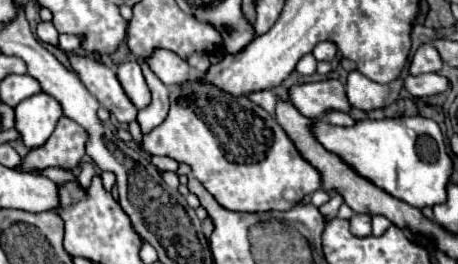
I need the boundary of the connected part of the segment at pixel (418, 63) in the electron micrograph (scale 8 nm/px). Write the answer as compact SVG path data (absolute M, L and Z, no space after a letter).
M421 45L417 53L411 59L411 73L421 75L421 73L439 73L441 71L441 55L433 45Z

